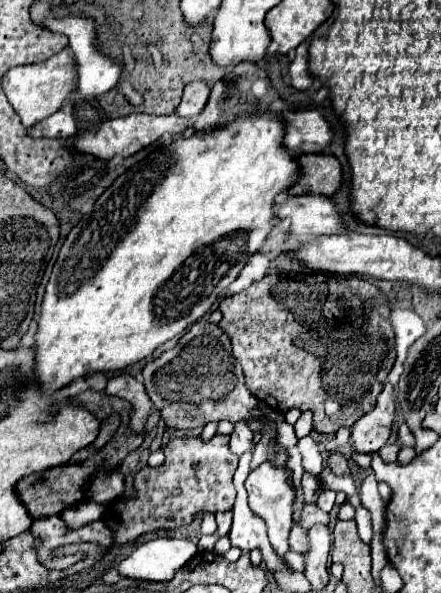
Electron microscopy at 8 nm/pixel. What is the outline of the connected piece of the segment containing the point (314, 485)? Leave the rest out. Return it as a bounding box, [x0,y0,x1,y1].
[302,473,321,503]

